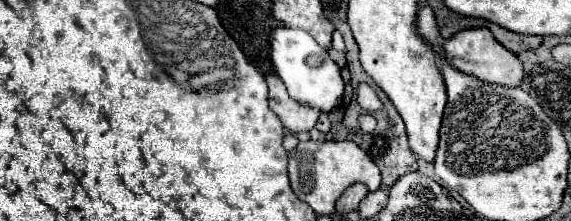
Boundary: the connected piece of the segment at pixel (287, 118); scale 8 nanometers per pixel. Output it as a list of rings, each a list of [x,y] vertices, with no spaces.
[[[266,75],[266,83],[270,89],[270,93],[268,93],[270,109],[278,115],[278,119],[284,123],[286,129],[290,129],[292,133],[300,133],[300,131],[310,131],[316,125],[320,109],[294,101],[288,95],[288,91],[278,75]]]

